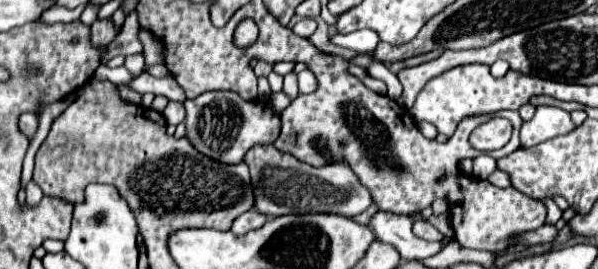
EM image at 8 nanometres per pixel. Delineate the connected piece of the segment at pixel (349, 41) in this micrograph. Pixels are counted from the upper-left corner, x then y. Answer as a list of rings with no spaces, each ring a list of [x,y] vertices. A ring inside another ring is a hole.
[[[354,31],[350,35],[334,35],[332,43],[356,53],[370,53],[374,49],[374,31]]]

